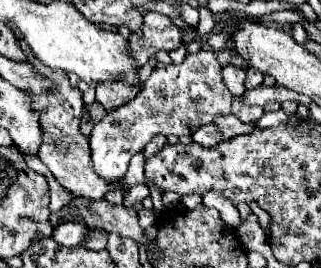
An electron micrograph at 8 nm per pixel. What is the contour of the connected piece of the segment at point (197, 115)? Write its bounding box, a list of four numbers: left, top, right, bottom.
[89,48,233,182]

